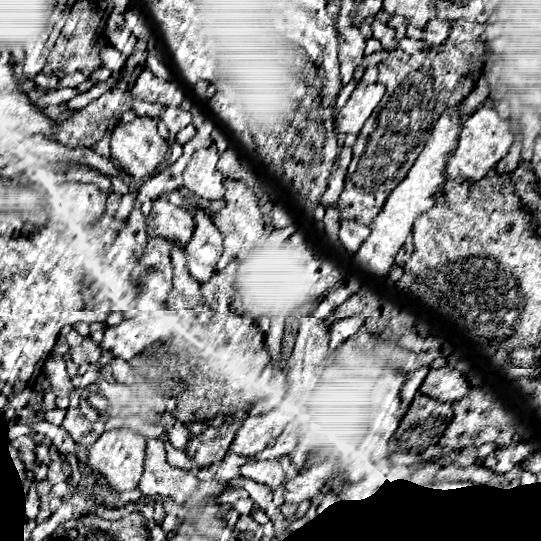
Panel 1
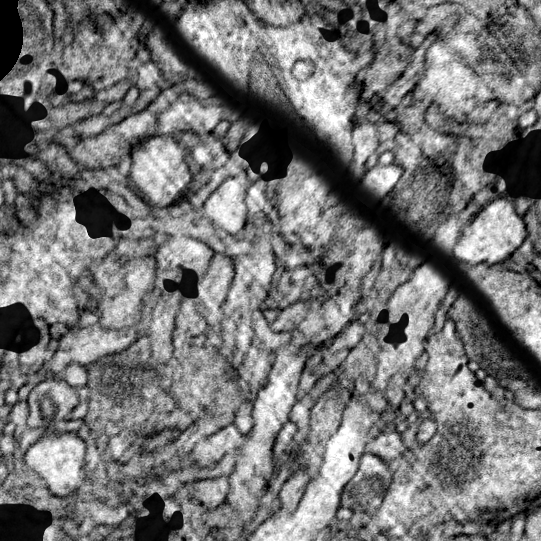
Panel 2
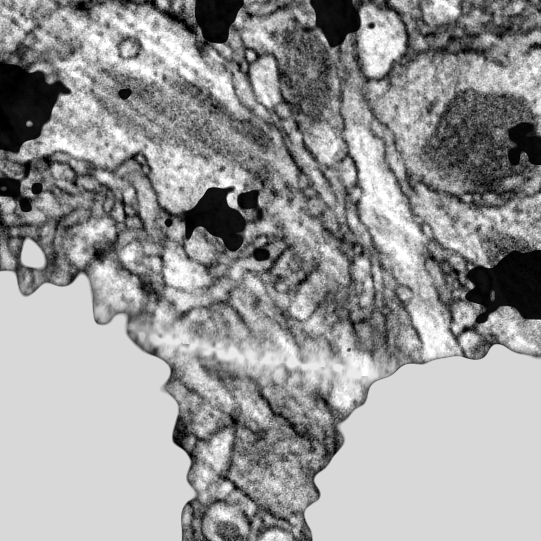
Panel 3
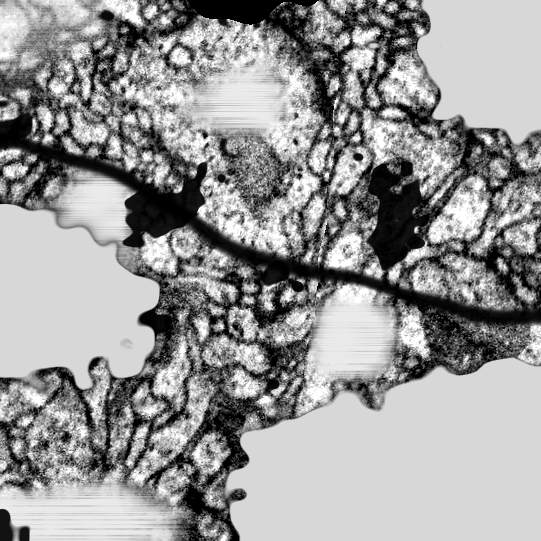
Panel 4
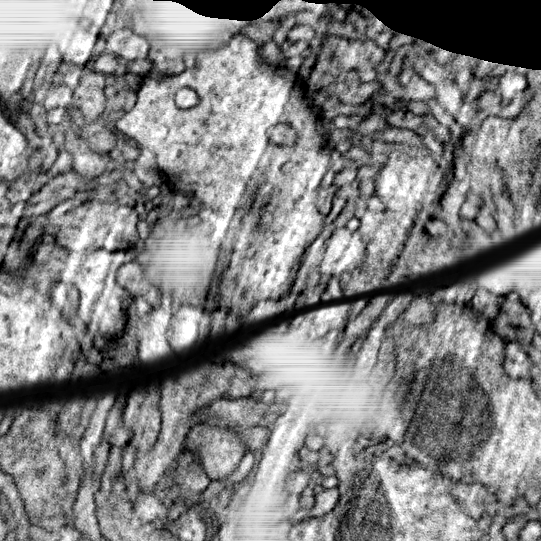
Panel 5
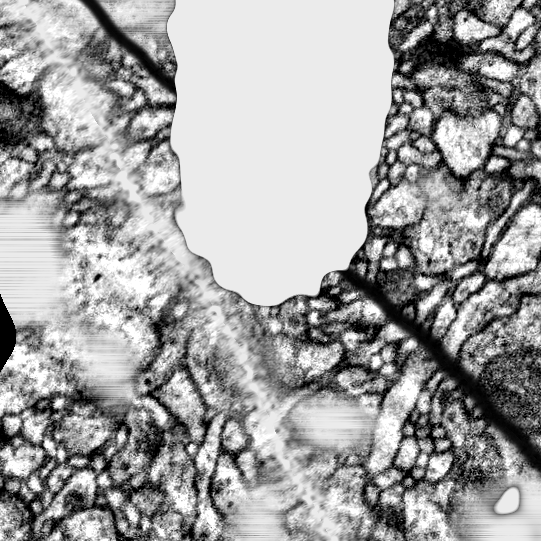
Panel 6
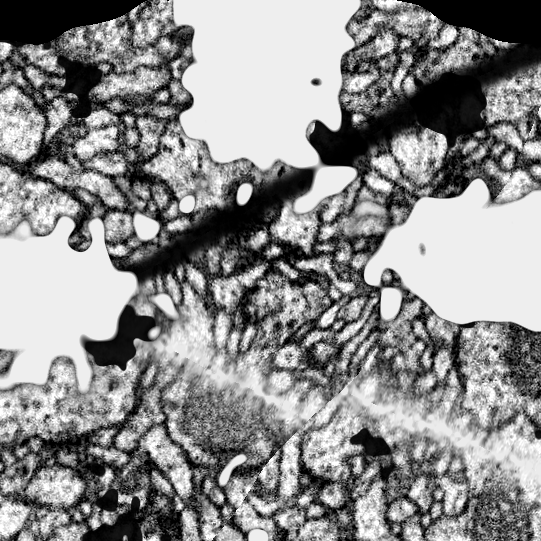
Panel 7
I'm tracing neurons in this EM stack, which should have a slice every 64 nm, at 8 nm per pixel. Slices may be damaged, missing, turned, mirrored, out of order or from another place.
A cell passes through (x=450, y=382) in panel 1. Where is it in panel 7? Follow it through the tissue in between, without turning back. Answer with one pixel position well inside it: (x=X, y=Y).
(x=402, y=509)

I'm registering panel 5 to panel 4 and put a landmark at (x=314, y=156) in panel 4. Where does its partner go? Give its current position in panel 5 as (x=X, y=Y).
(x=320, y=196)

